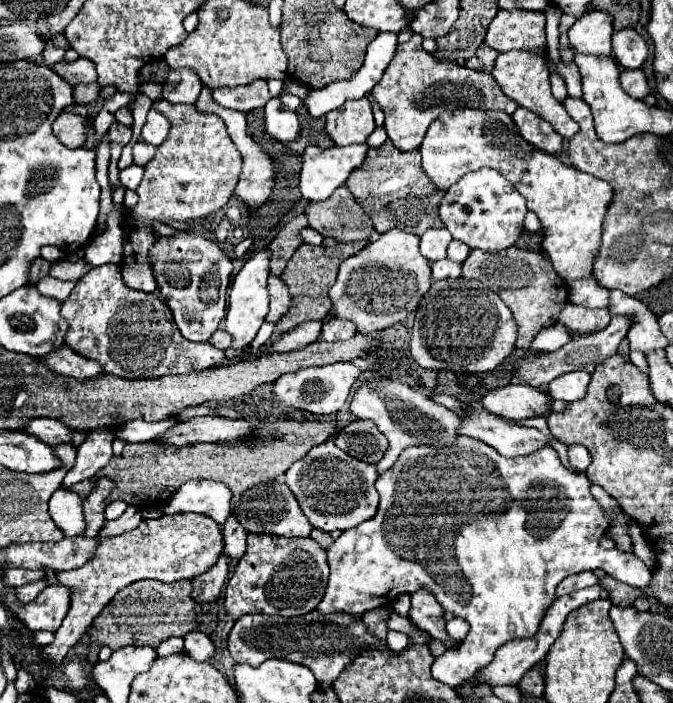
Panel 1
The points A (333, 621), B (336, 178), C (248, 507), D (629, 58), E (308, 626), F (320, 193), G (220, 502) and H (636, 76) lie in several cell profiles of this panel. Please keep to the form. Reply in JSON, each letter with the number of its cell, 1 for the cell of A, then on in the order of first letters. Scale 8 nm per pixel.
{"A":1,"B":2,"C":3,"D":4,"E":1,"F":2,"G":5,"H":6}

